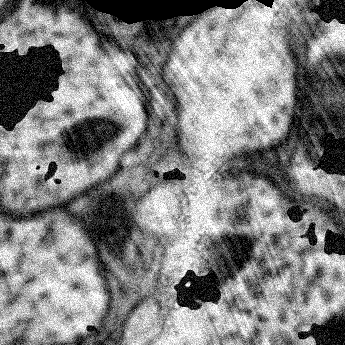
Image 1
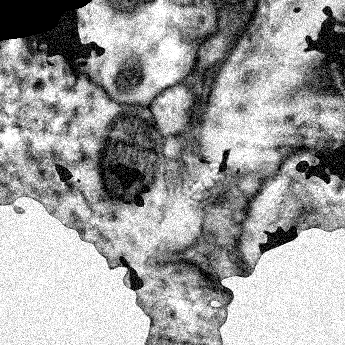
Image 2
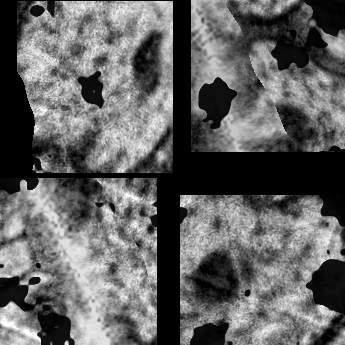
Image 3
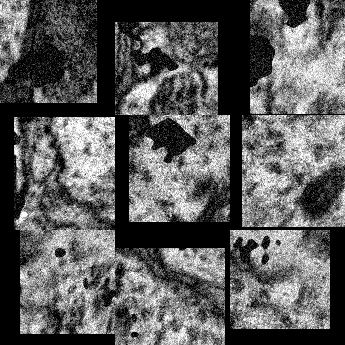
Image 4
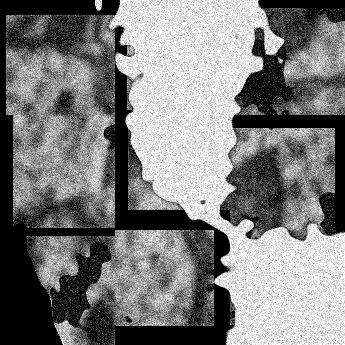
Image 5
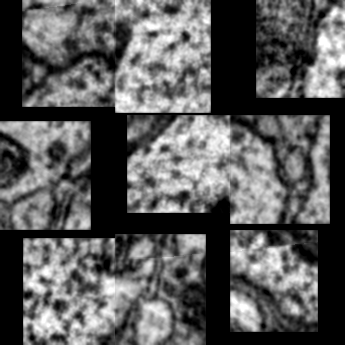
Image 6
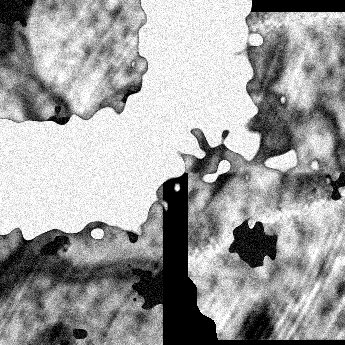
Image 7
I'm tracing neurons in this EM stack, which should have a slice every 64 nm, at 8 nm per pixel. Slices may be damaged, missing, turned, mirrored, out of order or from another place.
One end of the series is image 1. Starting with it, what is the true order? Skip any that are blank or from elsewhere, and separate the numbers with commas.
1, 4, 7, 6, 3, 5, 2

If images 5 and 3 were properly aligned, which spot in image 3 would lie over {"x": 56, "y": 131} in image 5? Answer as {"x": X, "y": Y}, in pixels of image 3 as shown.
{"x": 122, "y": 83}

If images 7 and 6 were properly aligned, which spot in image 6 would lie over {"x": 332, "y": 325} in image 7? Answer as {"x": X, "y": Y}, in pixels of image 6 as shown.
{"x": 161, "y": 182}

